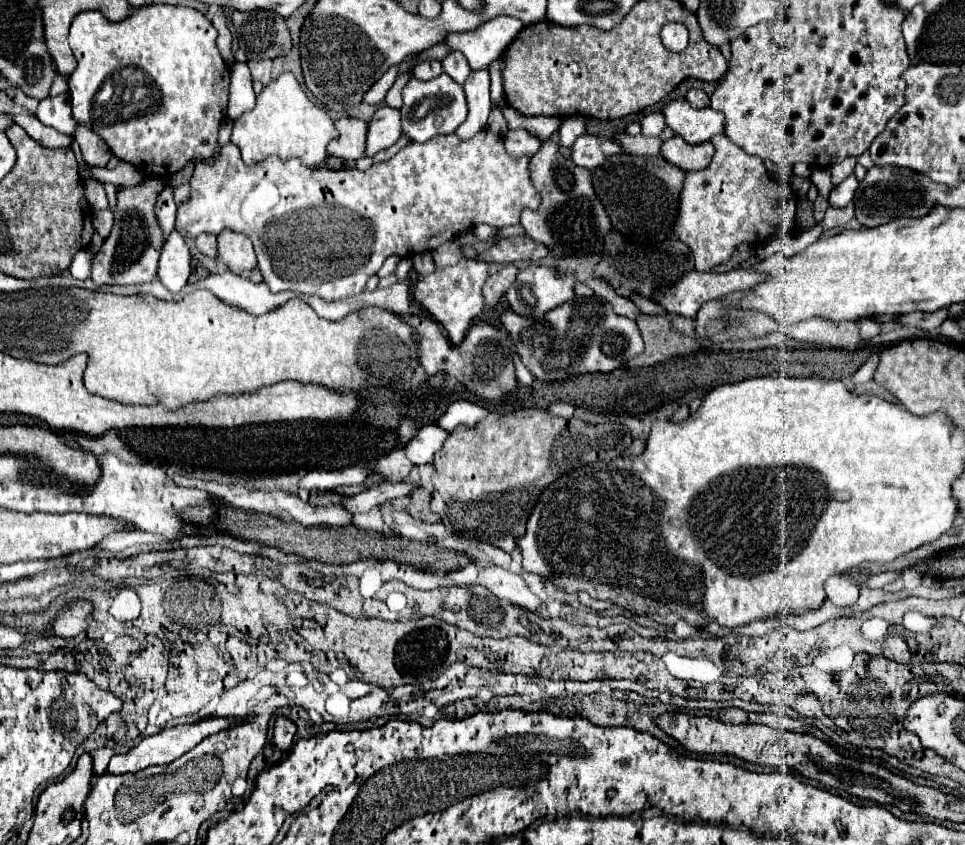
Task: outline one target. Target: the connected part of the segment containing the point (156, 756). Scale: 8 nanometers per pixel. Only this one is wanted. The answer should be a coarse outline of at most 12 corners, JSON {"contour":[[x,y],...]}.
{"contour":[[204,719],[144,737],[108,773],[168,765],[232,719]]}

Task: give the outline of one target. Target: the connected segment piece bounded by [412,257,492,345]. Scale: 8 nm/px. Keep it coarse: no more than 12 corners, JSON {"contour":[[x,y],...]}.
{"contour":[[478,257],[418,279],[412,301],[458,345],[484,309],[492,263]]}

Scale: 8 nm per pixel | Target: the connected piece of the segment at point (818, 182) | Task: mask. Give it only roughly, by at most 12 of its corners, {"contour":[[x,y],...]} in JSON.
{"contour":[[814,167],[810,181],[822,197],[834,189],[830,169]]}

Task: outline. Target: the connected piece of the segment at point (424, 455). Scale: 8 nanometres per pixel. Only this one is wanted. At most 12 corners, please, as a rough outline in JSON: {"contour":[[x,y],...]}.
{"contour":[[426,425],[404,447],[414,465],[434,461],[448,431]]}

